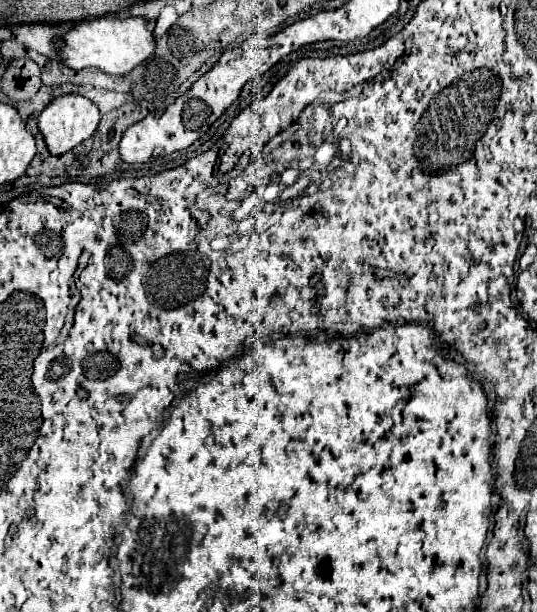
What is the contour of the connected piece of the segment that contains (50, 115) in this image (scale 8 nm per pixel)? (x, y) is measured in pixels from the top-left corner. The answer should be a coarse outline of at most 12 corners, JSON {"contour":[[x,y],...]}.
{"contour":[[77,93],[53,99],[39,115],[51,155],[89,139],[97,105]]}

